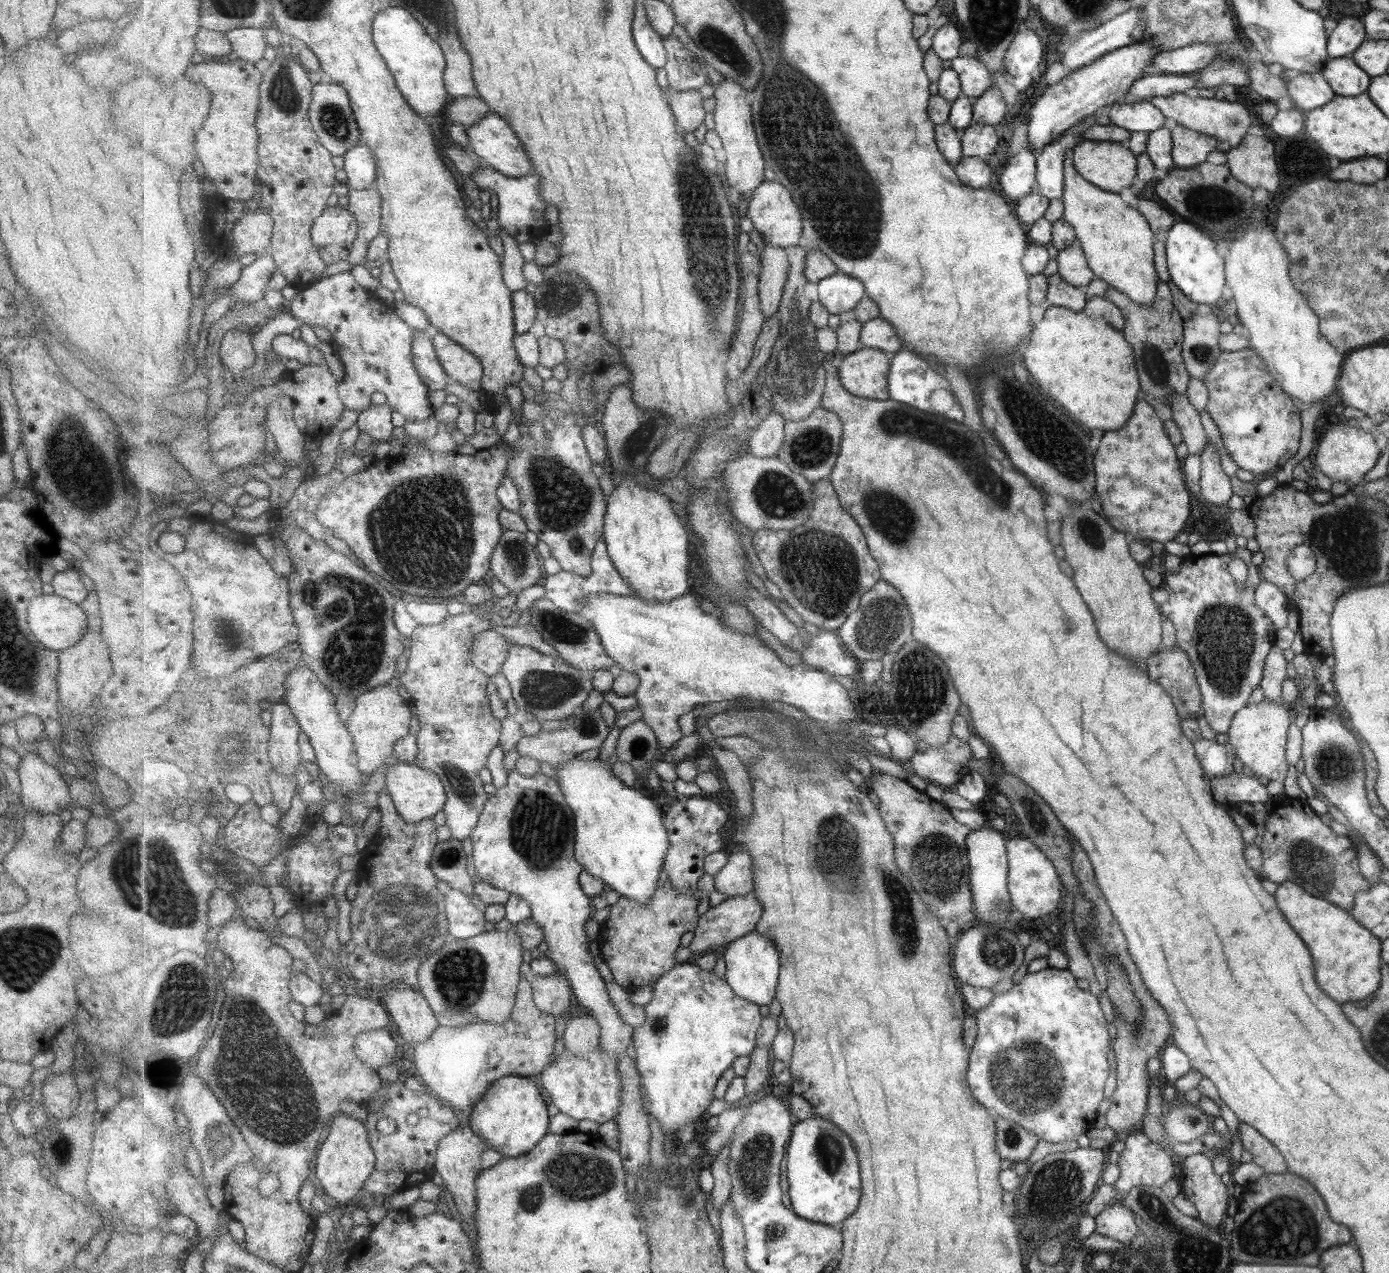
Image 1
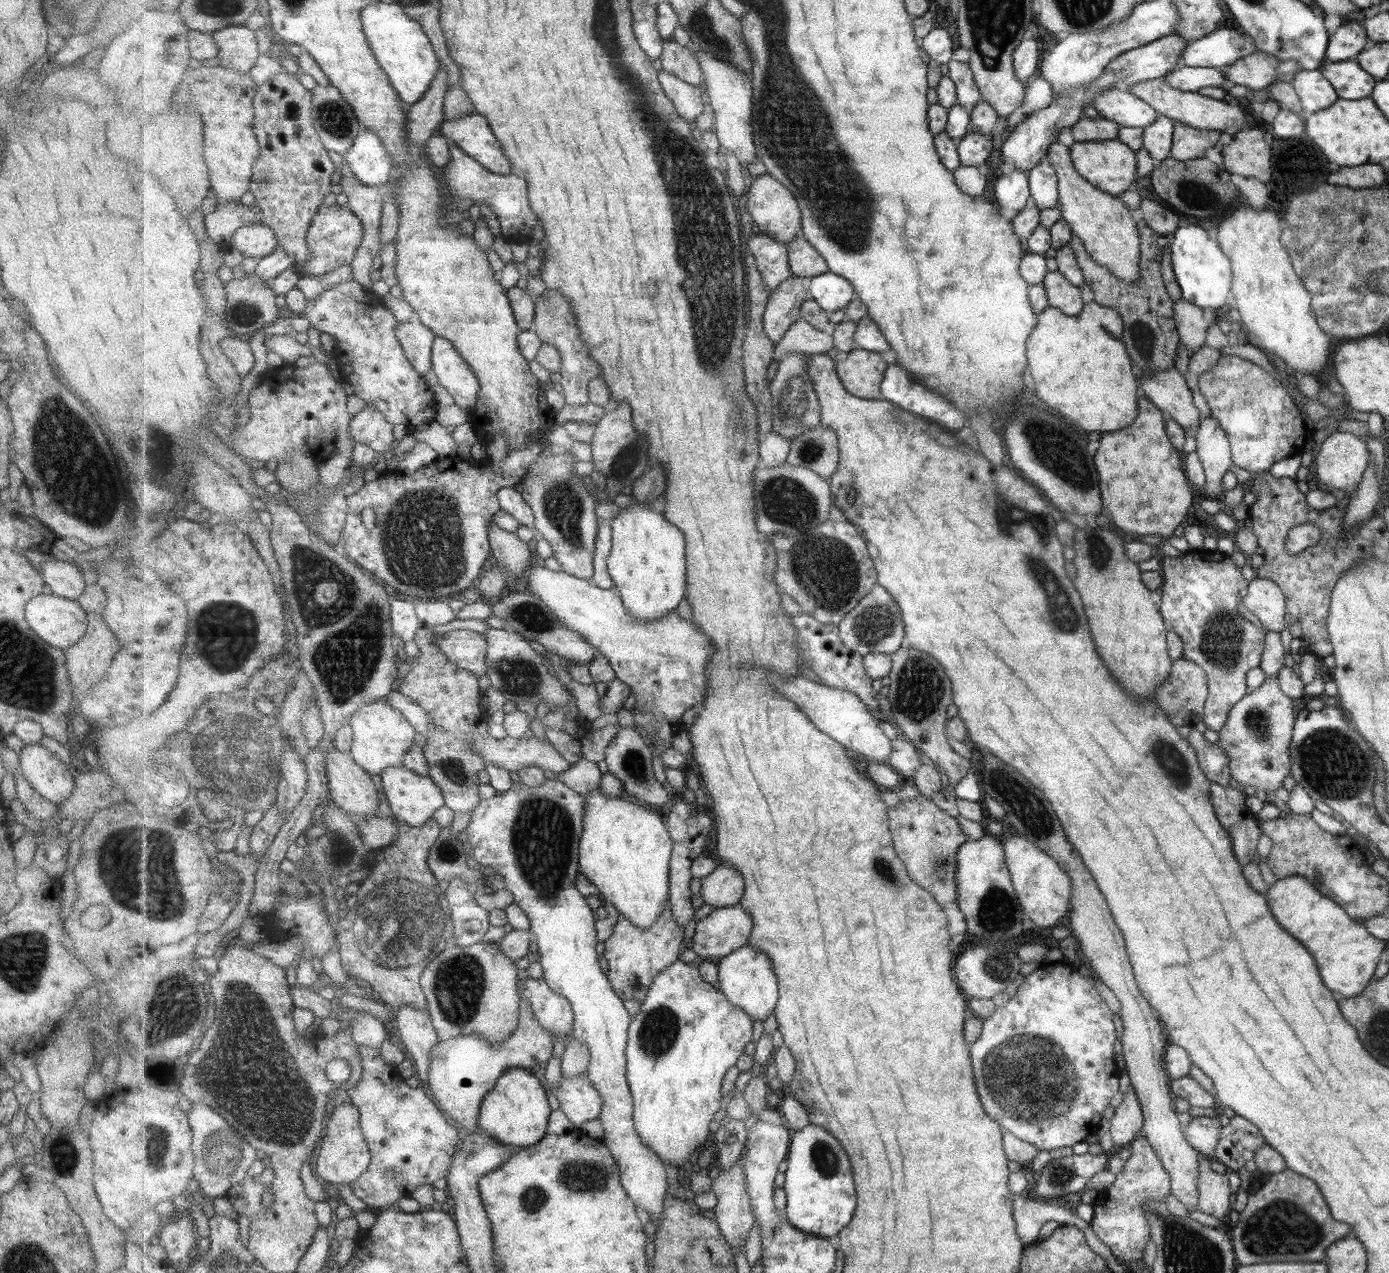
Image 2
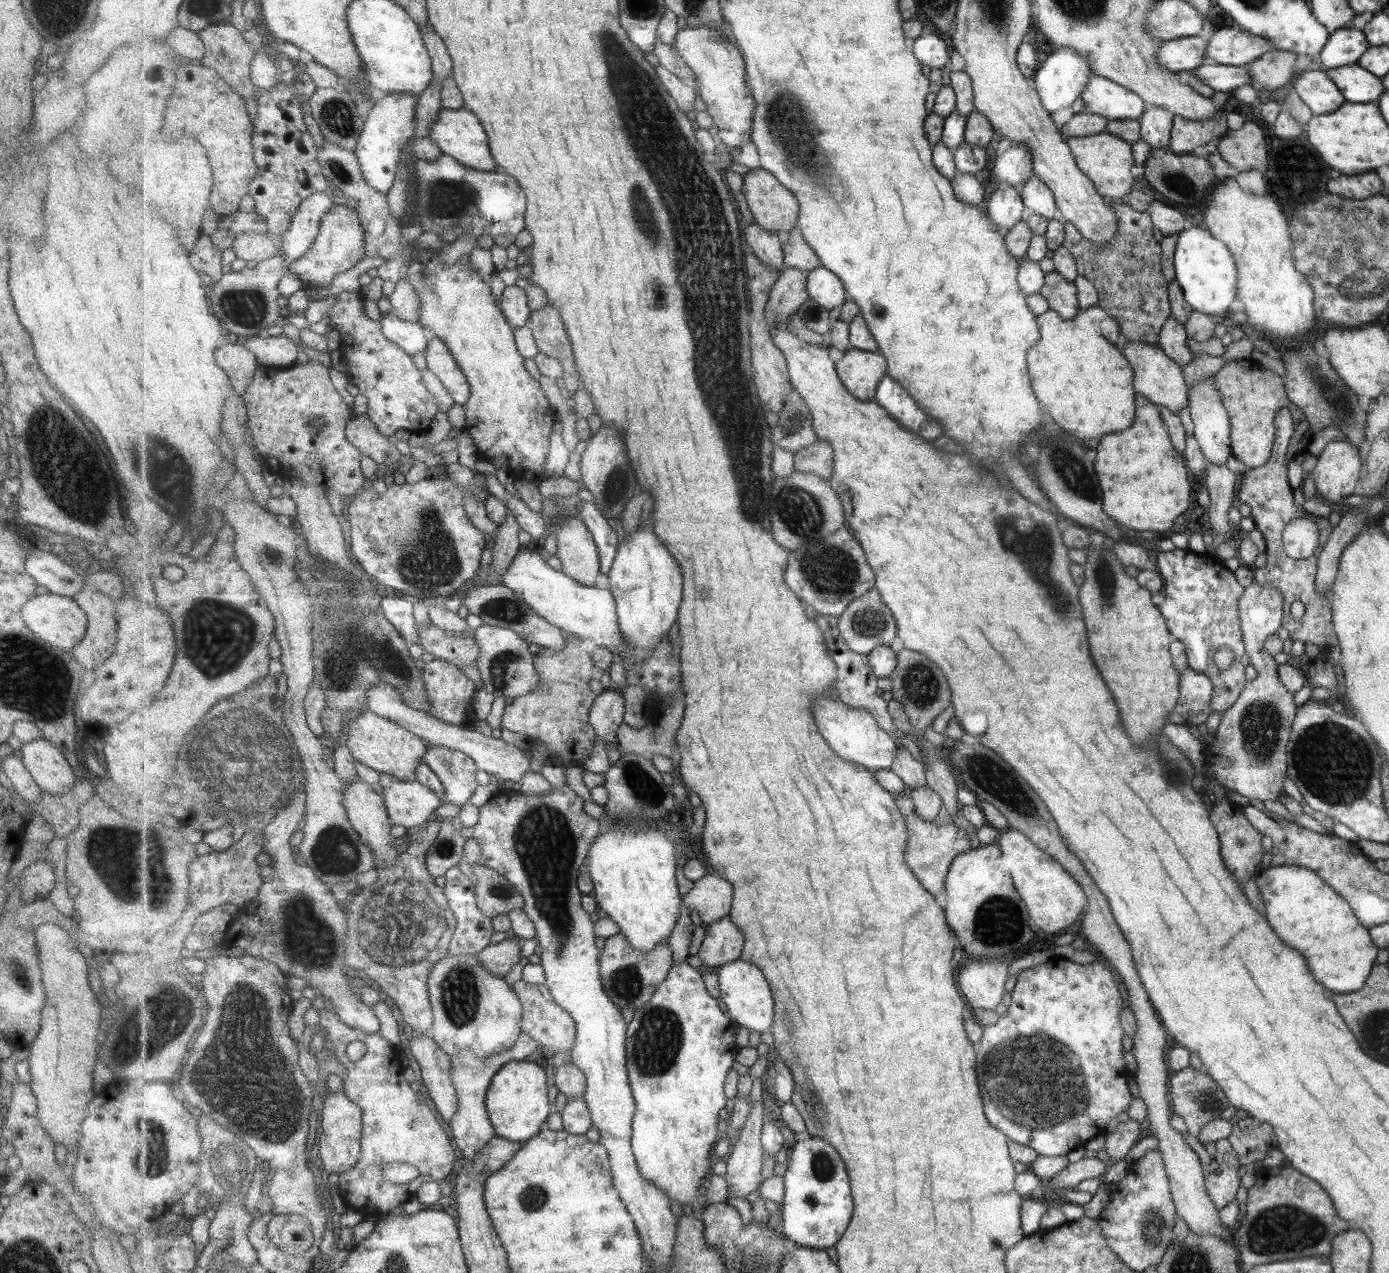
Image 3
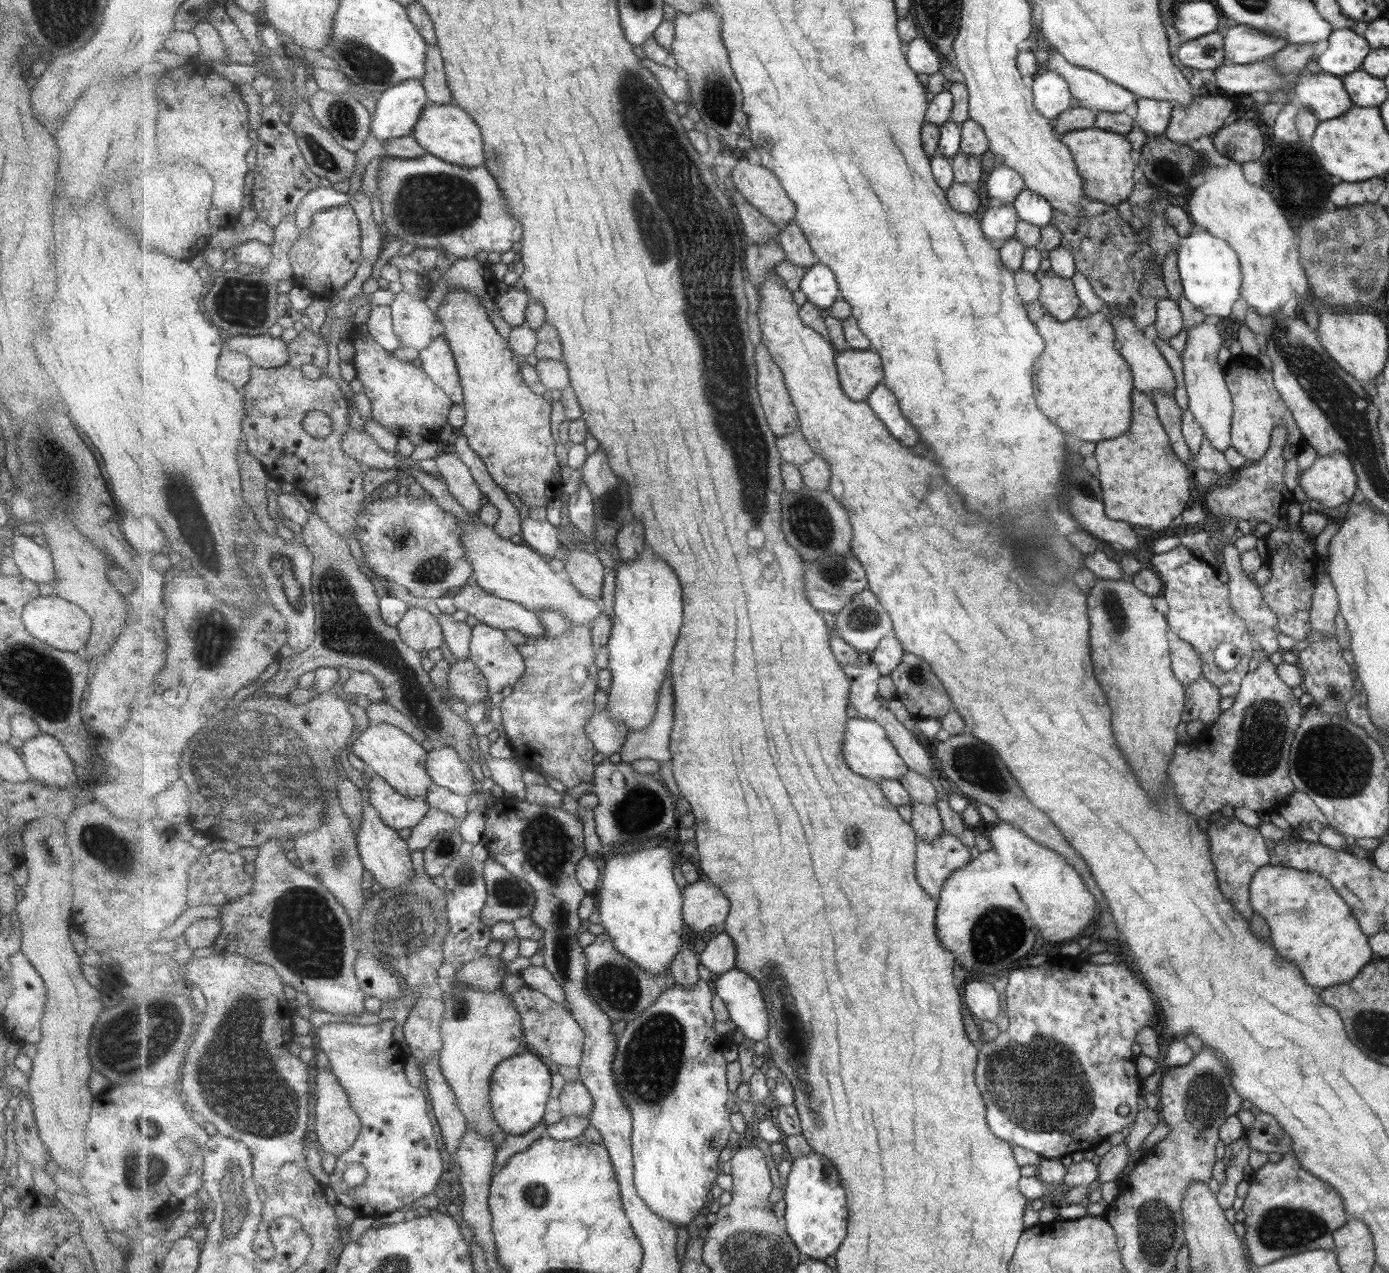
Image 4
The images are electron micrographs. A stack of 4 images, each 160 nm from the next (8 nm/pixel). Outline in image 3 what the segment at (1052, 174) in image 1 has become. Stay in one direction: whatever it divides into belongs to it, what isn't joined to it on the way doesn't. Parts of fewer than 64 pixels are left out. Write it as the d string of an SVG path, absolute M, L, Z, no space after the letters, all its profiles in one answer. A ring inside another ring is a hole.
M1031 176L1030 179L1026 180L1019 193L1023 206L1029 208L1033 214L1049 221L1053 218L1056 209L1053 195L1035 176Z

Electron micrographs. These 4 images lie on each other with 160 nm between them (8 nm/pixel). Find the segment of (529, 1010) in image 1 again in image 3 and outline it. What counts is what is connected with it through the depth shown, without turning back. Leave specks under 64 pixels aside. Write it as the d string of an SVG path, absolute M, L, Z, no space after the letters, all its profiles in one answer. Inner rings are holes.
M522 1031L518 1043L510 1050L493 1054L489 1058L479 1058L475 1052L464 1048L460 1054L456 1054L456 1057L452 1059L452 1079L458 1088L459 1110L449 1127L457 1148L463 1154L463 1160L474 1160L478 1153L489 1145L497 1135L486 1103L486 1093L494 1076L503 1068L504 1064L511 1061L527 1060L527 1056L531 1056L539 1047L540 1044L532 1036Z

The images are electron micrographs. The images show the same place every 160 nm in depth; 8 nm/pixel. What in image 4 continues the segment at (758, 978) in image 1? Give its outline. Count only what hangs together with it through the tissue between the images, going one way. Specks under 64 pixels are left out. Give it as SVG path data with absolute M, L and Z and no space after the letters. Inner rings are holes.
M735 968L720 975L716 992L726 1003L734 1024L755 1042L768 1040L770 1012L761 985L745 971Z

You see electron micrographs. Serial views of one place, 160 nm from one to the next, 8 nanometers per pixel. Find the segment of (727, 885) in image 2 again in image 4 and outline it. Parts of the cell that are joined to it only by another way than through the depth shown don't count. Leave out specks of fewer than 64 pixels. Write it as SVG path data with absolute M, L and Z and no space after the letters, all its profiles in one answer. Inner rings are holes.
M705 878L684 890L684 918L688 931L705 932L711 926L724 927L730 916L731 901Z

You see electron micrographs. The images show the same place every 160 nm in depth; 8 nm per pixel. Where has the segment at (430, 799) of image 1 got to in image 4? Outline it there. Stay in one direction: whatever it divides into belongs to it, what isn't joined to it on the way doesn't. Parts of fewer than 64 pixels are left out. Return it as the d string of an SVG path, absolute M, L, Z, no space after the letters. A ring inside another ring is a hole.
M372 774L368 792L369 803L379 811L383 822L395 830L415 828L431 808L426 798L407 798L377 774Z

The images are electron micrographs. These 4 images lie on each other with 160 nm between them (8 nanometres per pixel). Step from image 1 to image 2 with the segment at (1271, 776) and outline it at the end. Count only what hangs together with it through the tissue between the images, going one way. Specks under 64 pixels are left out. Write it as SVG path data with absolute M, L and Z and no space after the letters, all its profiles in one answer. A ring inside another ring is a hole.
M1267 677L1258 688L1238 700L1227 715L1225 724L1217 731L1217 746L1228 758L1228 777L1240 787L1251 786L1265 793L1273 793L1282 786L1282 780L1290 772L1287 762L1287 746L1295 718L1293 699L1287 698L1275 677Z

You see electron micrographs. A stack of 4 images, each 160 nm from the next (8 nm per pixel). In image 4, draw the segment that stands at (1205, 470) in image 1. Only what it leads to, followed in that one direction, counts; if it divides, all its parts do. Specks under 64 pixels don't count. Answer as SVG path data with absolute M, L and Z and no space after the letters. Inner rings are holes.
M1204 321L1186 328L1185 334L1185 346L1180 348L1179 353L1189 412L1201 426L1203 438L1215 450L1226 451L1230 447L1230 417L1233 415L1233 399L1226 388L1226 378L1223 378L1223 372L1215 360L1221 346L1221 336L1216 326L1209 326Z

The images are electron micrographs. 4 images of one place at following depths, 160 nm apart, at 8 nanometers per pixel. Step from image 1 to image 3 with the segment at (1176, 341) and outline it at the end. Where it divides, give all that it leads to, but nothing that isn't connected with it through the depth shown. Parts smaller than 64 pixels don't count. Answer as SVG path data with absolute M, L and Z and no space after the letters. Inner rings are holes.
M1110 201L1106 202L1106 205L1114 212L1118 221L1114 237L1097 246L1083 237L1074 225L1065 221L1062 224L1064 239L1061 247L1066 248L1073 255L1077 274L1089 279L1096 288L1098 292L1097 306L1117 322L1121 339L1143 341L1158 346L1158 332L1161 331L1162 324L1170 315L1169 284L1165 276L1159 274L1159 268L1162 268L1159 266L1159 244L1157 244L1157 239L1153 240L1153 236L1151 236L1153 226L1151 226L1152 220L1149 220L1150 214L1147 214L1147 211L1129 208L1129 205L1123 206L1121 202Z

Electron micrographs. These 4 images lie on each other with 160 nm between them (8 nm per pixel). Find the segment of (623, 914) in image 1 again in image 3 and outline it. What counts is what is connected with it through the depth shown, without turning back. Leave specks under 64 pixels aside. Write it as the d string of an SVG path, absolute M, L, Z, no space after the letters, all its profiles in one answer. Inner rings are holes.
M623 933L614 934L605 940L601 949L600 971L605 992L619 1008L632 1011L643 1009L658 992L674 966L673 951L668 942L656 946L650 952L637 950Z

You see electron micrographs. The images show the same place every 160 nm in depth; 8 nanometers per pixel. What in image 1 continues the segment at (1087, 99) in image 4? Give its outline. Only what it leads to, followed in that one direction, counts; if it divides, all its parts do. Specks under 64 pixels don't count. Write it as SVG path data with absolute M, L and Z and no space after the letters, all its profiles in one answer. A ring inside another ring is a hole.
M1149 100L1113 103L1103 110L1111 125L1135 132L1156 131L1163 127L1165 117L1162 111L1155 108Z

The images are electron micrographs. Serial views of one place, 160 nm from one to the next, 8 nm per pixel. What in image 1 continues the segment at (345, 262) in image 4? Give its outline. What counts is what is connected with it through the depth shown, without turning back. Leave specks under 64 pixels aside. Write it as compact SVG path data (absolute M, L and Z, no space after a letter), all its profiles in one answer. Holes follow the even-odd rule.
M336 204L327 207L315 221L312 240L329 265L349 260L354 242L358 239L360 222L348 208Z

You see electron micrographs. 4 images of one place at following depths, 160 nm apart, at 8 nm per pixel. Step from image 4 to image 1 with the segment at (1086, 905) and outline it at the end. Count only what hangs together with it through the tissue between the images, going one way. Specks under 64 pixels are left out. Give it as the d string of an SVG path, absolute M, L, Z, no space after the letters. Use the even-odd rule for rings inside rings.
M1016 836L1007 841L1007 861L1010 872L1007 872L1007 888L1015 908L1024 918L1037 919L1051 914L1061 904L1061 882L1055 874L1053 862L1039 850L1038 845L1031 844L1023 836Z

